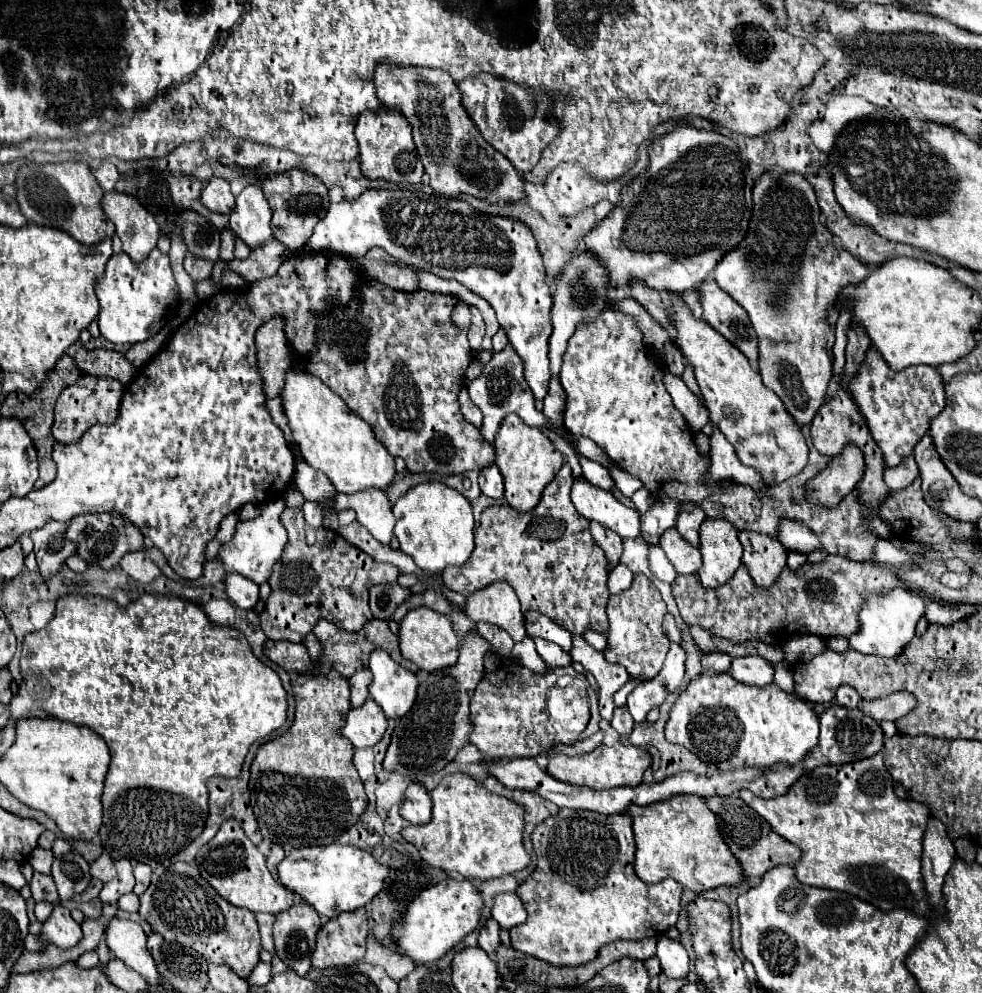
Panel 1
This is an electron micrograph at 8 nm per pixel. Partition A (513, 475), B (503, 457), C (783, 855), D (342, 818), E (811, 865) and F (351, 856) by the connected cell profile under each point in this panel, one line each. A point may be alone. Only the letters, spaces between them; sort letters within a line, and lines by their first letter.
A B
C
D
E
F

